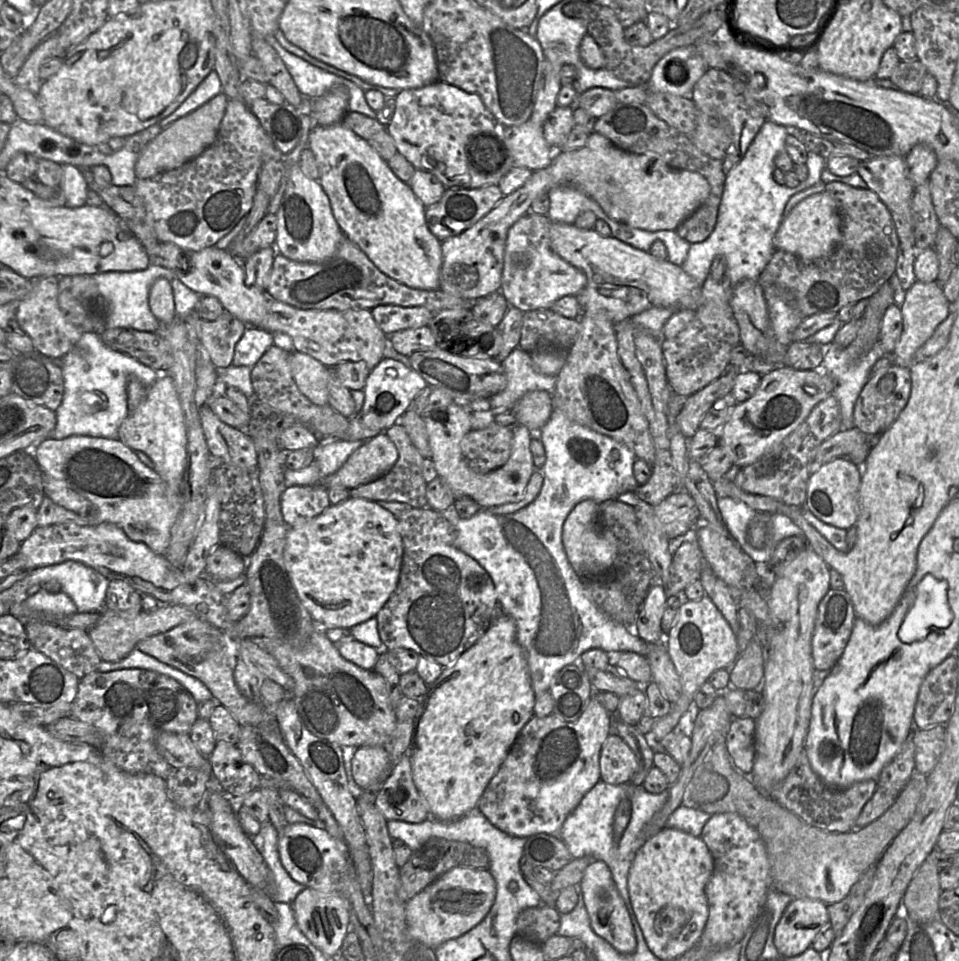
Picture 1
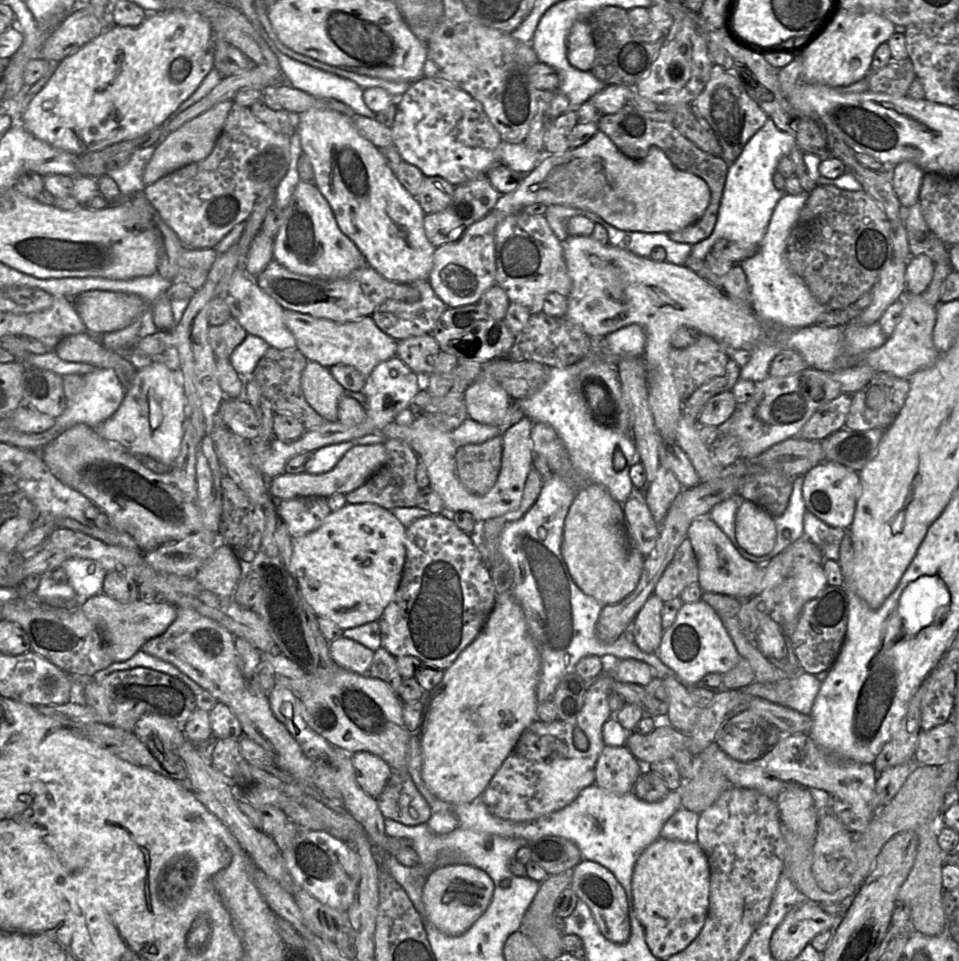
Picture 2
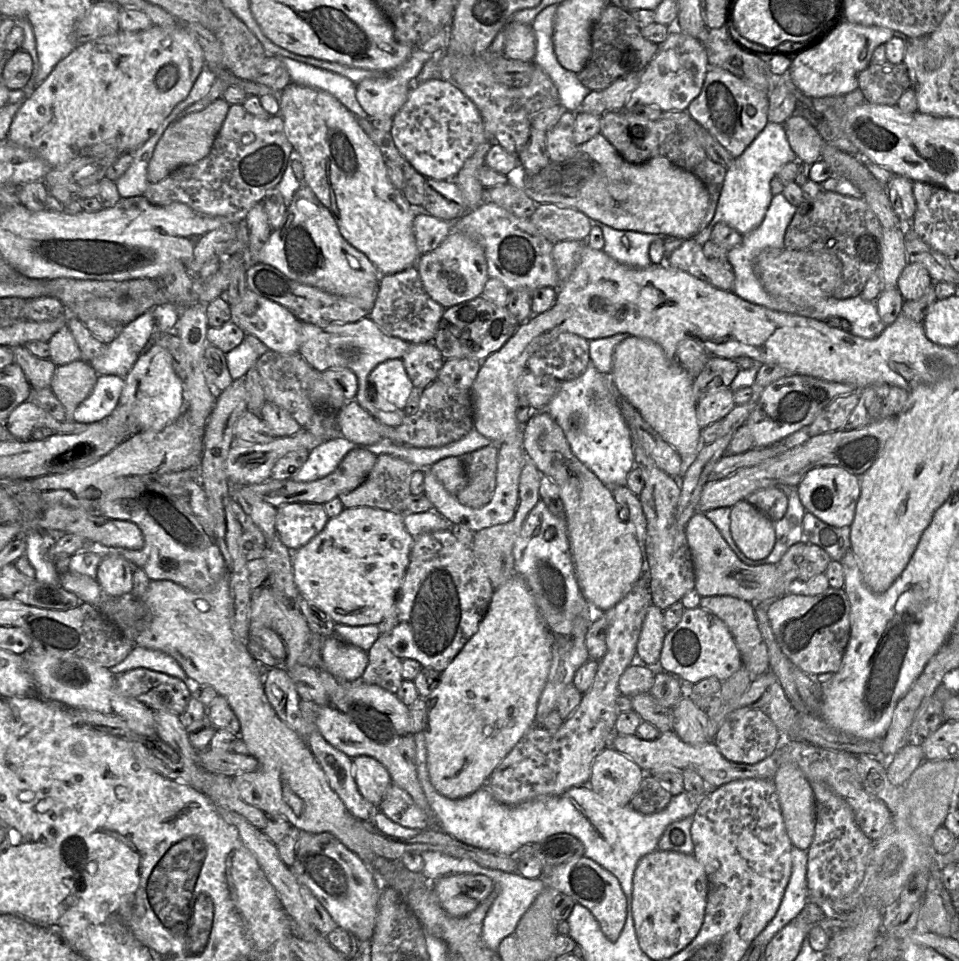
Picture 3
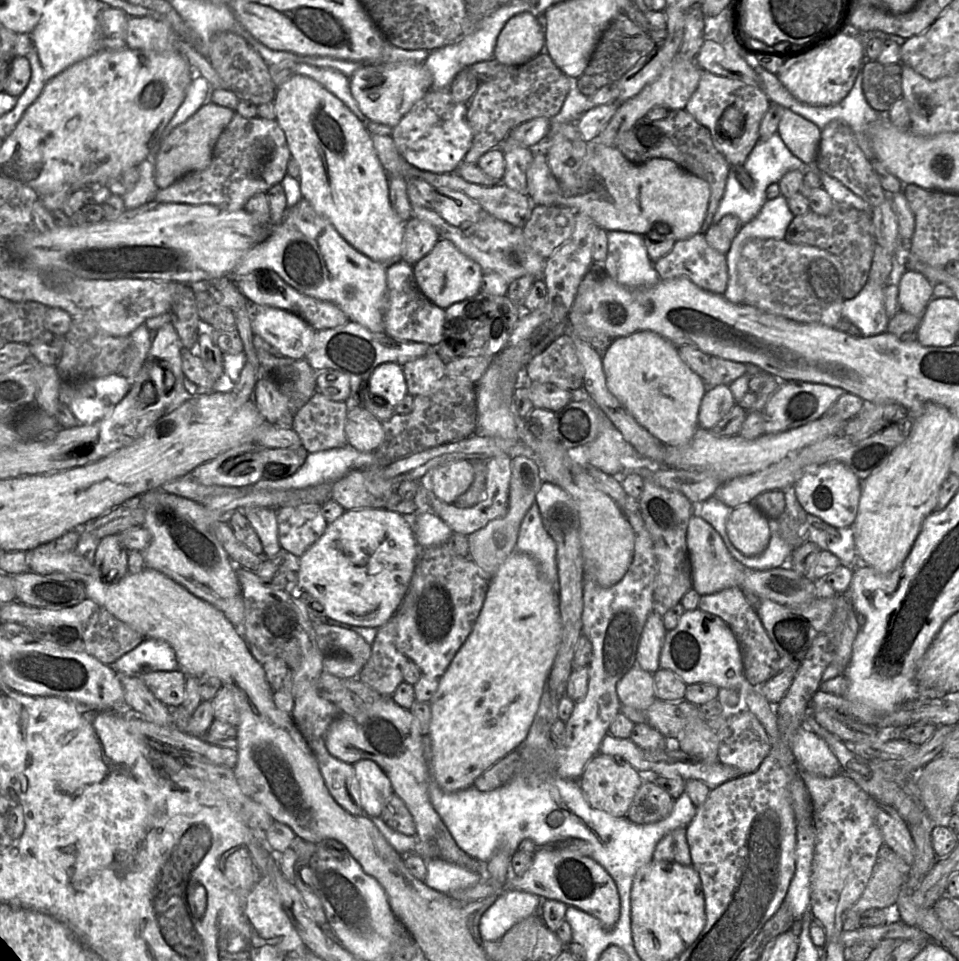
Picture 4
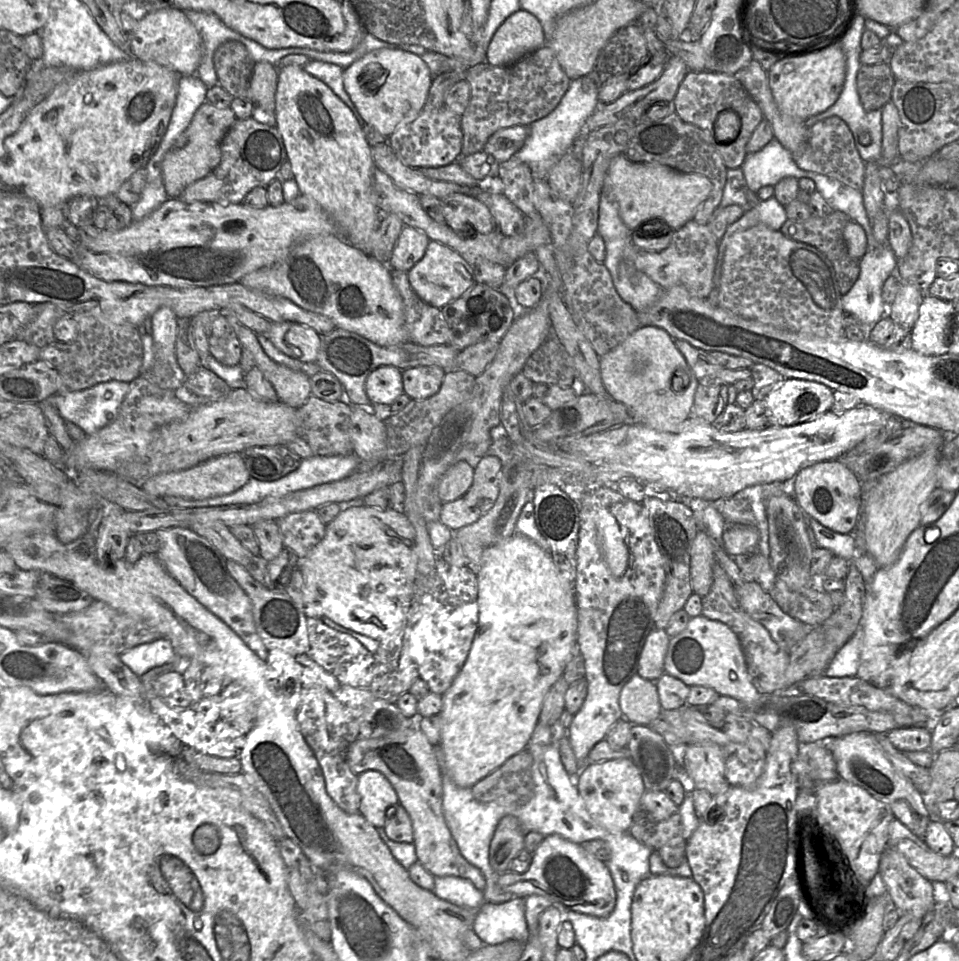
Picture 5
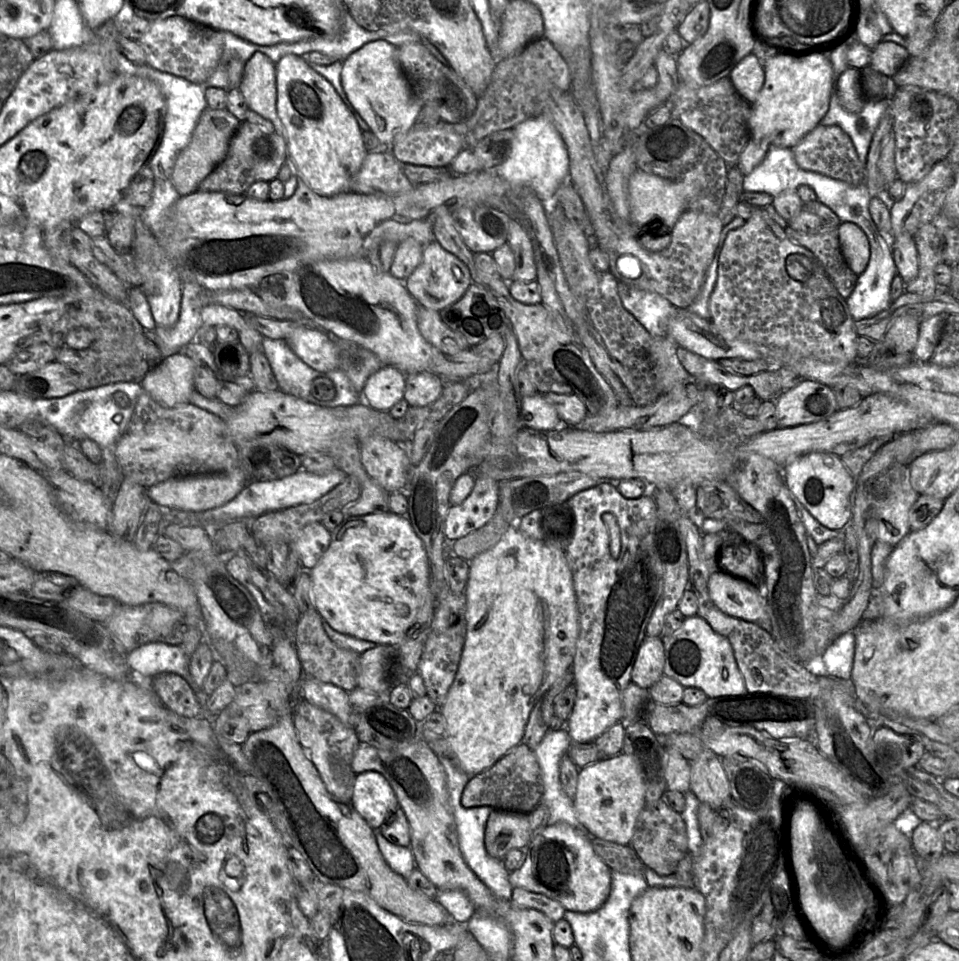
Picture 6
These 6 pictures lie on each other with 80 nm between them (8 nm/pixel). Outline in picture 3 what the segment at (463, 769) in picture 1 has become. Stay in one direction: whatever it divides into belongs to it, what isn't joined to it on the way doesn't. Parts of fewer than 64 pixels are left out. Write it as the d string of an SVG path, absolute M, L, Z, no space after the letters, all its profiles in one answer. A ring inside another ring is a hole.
M514 574L493 591L475 634L442 672L439 685L424 698L427 721L424 735L433 787L450 799L462 799L483 788L500 762L535 724L540 695L552 656L551 633L524 579Z

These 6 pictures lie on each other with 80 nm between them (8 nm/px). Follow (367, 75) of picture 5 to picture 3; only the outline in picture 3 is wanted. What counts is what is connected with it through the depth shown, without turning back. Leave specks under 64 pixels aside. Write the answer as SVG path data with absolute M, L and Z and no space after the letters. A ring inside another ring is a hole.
M366 78L356 84L356 98L370 117L392 117L407 102L411 85L385 78Z

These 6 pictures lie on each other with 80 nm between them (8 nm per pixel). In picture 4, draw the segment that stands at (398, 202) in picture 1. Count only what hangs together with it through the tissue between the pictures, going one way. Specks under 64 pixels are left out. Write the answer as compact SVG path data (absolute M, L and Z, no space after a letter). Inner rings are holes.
M294 74L289 80L277 87L276 96L274 98L274 106L276 111L276 121L285 133L287 144L289 146L291 156L297 161L300 168L300 188L302 198L308 200L316 210L316 212L327 219L338 231L338 233L356 250L368 256L372 260L379 262L385 266L396 263L401 260L402 241L404 236L406 222L396 213L391 201L389 192L389 176L383 168L376 150L373 146L371 134L366 126L356 117L356 115L335 95L324 88L314 79Z

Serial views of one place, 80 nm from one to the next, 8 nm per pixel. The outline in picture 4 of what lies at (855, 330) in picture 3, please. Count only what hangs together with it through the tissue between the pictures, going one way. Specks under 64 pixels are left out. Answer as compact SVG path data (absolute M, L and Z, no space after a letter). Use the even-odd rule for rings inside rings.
M901 270L893 271L884 285L868 280L855 297L843 300L842 318L854 324L864 337L885 332L889 318L884 307L884 288L900 275Z

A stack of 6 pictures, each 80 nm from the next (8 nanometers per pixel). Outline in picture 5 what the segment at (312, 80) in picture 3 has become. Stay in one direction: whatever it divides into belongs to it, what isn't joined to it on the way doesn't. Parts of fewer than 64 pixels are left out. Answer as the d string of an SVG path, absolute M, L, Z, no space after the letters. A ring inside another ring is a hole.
M312 60L303 66L310 75L325 83L353 112L359 124L364 128L366 121L360 115L343 84L344 70L335 64Z

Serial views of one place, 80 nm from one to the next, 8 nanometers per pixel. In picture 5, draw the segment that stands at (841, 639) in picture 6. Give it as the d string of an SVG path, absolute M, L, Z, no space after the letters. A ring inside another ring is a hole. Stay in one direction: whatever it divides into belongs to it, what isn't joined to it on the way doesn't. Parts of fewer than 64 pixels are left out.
M859 628L836 653L824 674L829 677L855 676L860 664L862 638L862 631Z

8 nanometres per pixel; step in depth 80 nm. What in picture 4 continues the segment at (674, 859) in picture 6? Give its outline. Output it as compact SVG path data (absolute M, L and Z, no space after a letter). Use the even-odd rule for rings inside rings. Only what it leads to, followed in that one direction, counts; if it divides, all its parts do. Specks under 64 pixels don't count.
M644 779L626 817L635 824L650 824L666 818L673 806L672 797L654 779Z

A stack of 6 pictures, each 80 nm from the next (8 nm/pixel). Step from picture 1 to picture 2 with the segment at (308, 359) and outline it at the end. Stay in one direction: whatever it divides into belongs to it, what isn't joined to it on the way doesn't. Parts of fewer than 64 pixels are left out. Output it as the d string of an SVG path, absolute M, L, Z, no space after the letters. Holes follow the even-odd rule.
M308 361L302 373L301 387L309 405L327 421L338 420L338 404L348 395L330 369Z

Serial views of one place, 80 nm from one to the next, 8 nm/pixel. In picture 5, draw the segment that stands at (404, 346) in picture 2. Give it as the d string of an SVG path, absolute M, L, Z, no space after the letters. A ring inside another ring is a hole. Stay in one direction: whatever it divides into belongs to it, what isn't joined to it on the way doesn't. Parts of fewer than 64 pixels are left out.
M437 365L417 366L402 371L404 393L411 400L425 400L439 391L445 377L445 371Z

